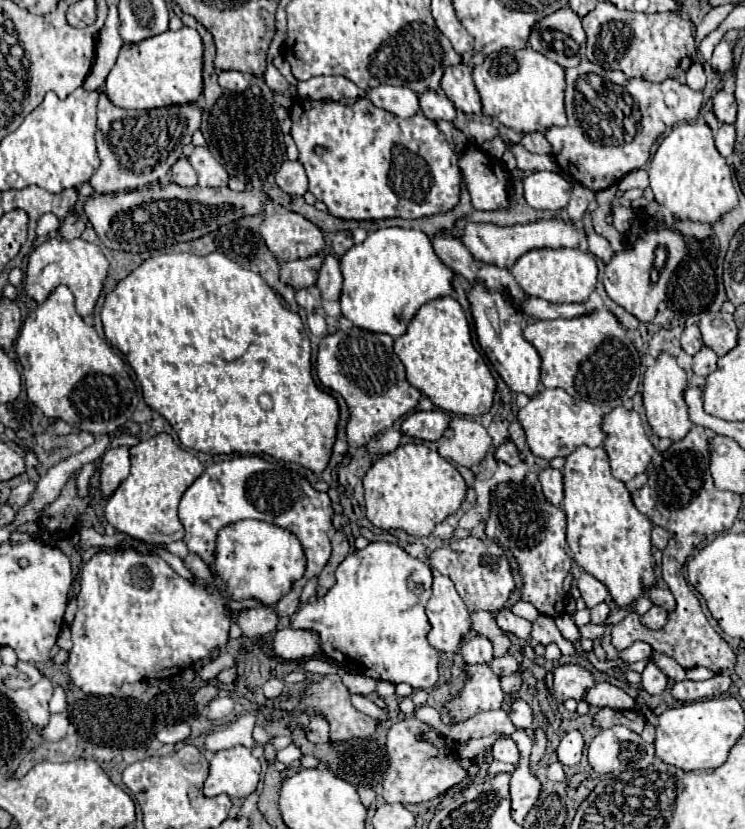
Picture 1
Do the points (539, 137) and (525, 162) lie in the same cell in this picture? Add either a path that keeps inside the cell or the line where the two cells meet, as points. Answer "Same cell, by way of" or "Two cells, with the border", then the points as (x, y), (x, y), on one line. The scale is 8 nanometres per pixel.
Two cells, with the border (516, 141), (519, 144), (522, 144), (526, 149), (528, 149), (529, 152), (540, 155), (552, 155)

